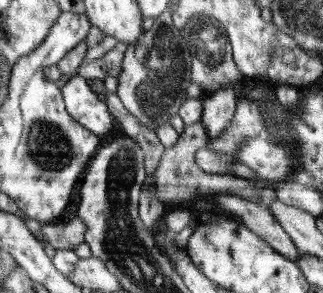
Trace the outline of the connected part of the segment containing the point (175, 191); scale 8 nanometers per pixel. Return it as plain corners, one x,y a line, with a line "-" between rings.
202,121
186,127
179,136
179,141
170,149
164,149
160,157
160,165
154,171
154,184
156,184
156,196
165,205
168,211
182,207
184,203
192,201
198,196
210,197
214,193
232,193
240,195
248,201
254,201
262,207
268,208
272,201
276,201
276,192
272,187
254,188
254,184
246,178
237,175
213,175
200,169
194,162
194,154
198,149
208,146
209,136

